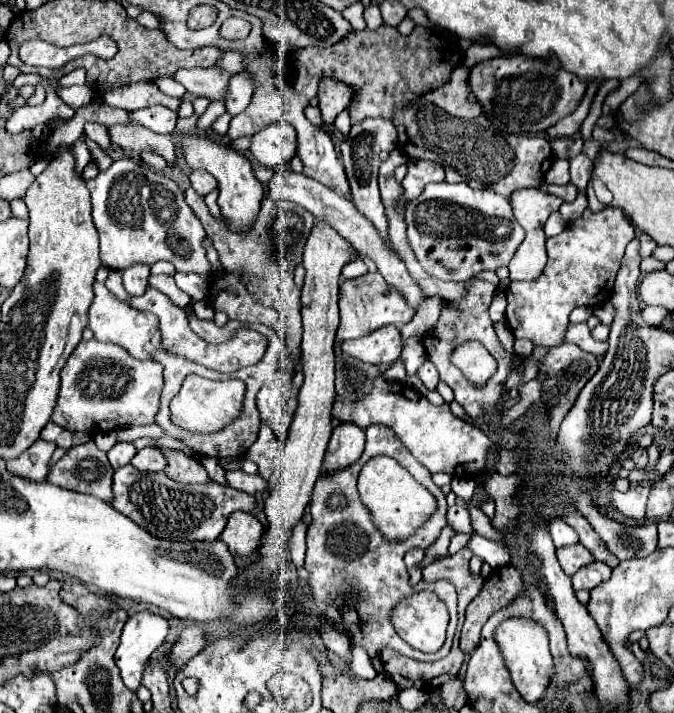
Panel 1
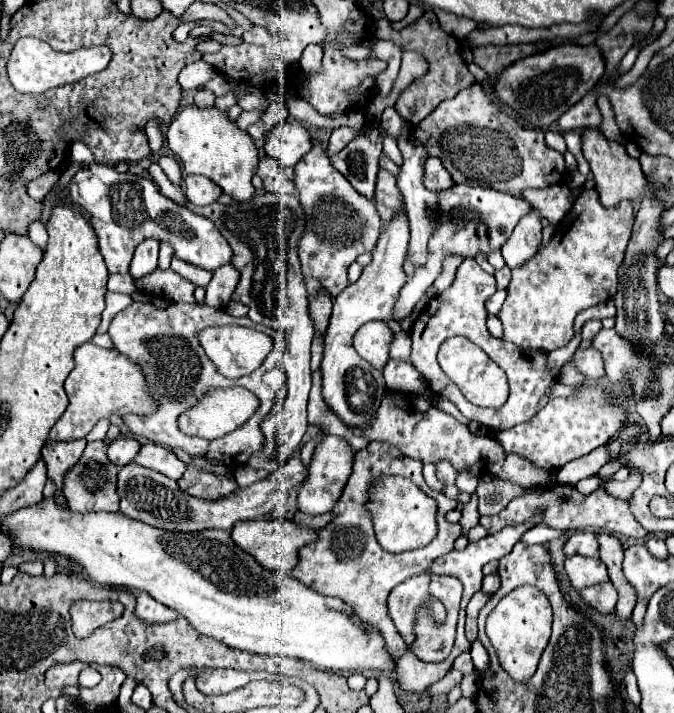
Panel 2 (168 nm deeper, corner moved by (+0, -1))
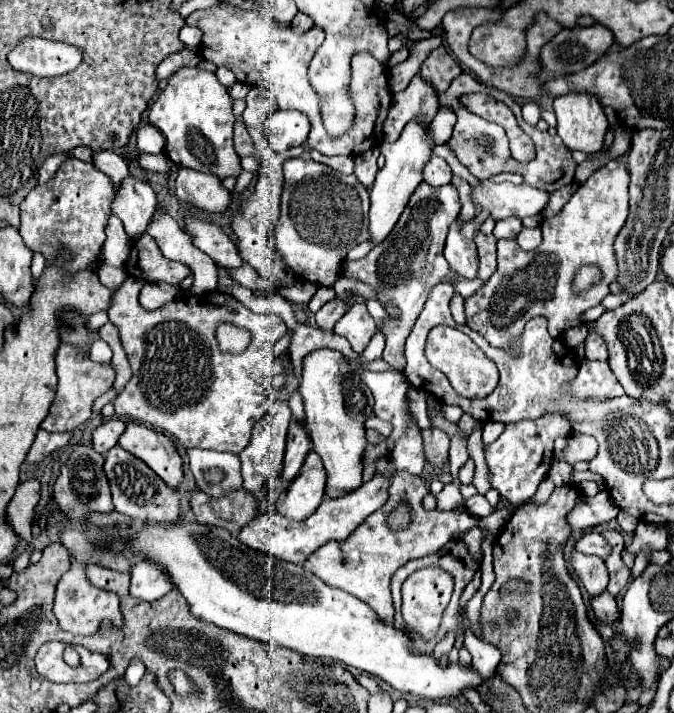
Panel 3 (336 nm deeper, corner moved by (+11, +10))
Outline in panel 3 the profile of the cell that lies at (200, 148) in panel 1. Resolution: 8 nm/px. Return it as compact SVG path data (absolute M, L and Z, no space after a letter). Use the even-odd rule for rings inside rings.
M180 67L178 71L172 73L166 87L160 91L158 99L152 103L148 119L166 137L166 155L178 167L192 167L202 173L218 175L220 179L238 177L242 169L240 169L240 157L236 155L234 141L232 141L232 125L236 121L232 115L232 103L234 99L230 97L228 89L218 81L216 73L200 67Z

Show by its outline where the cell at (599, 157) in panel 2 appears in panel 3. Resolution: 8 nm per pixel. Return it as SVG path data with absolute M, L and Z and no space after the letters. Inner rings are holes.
M570 91L566 95L560 95L554 99L554 113L558 119L558 135L564 141L564 145L568 149L578 149L584 153L598 153L602 149L604 143L604 133L608 129L608 119L604 115L604 109L600 105L600 99L592 93L578 93L578 91Z

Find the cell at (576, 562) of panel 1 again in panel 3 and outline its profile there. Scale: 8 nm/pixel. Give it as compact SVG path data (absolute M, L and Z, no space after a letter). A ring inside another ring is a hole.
M574 551L572 553L572 567L574 567L576 577L582 581L582 585L586 587L590 597L596 597L596 595L606 591L608 571L606 571L606 565L602 559Z

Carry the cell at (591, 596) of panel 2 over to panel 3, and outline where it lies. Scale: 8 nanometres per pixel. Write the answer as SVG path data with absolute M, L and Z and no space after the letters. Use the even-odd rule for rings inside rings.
M608 591L604 595L592 599L592 611L594 611L596 619L606 623L606 625L620 621L620 609L616 605L616 599Z

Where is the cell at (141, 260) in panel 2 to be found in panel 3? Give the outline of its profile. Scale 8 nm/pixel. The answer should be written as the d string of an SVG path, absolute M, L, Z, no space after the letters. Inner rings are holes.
M134 175L122 179L118 195L112 201L112 213L124 223L126 233L136 239L148 225L156 207L156 193Z

